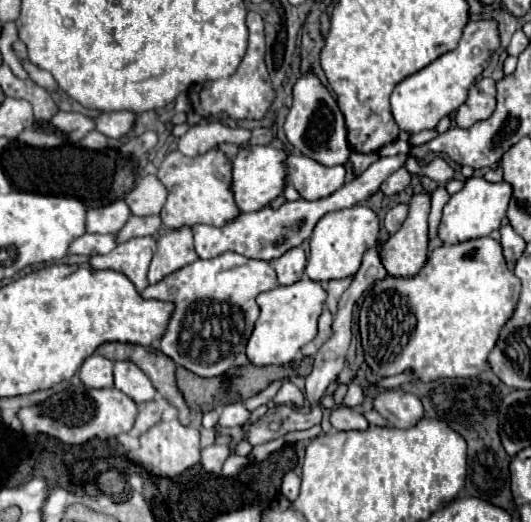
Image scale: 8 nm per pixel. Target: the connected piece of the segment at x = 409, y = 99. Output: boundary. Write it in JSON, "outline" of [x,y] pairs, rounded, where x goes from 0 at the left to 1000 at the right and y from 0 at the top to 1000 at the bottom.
{"outline":[[[883,38],[872,54],[868,80],[857,96],[827,107],[819,119],[800,126],[797,134],[766,146],[751,157],[736,180],[736,211],[740,226],[755,249],[766,257],[782,257],[804,245],[819,245],[834,222],[853,218],[879,188],[883,165],[906,146],[917,130],[925,103],[940,92],[940,54],[932,38]]]}

